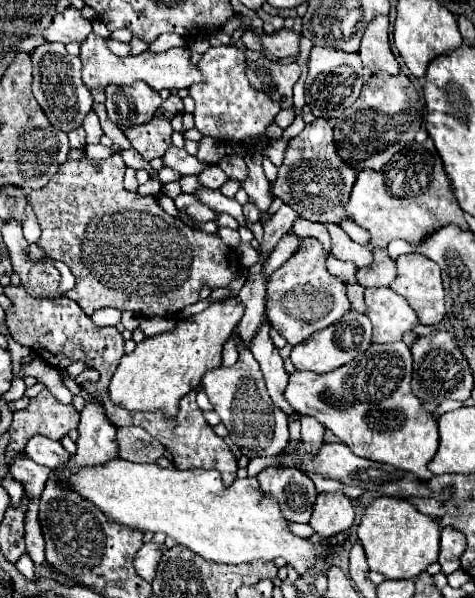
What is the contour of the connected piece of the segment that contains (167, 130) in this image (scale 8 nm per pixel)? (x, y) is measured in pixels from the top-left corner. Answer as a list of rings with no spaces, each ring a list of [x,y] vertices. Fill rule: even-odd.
[[[172,93],[162,105],[160,109],[156,111],[156,115],[144,123],[144,125],[138,125],[138,127],[130,127],[124,131],[124,135],[128,137],[128,141],[132,143],[132,147],[146,159],[146,161],[152,161],[156,157],[162,157],[168,147],[172,145],[172,117],[176,113],[184,113],[184,105],[182,105],[182,99]]]

